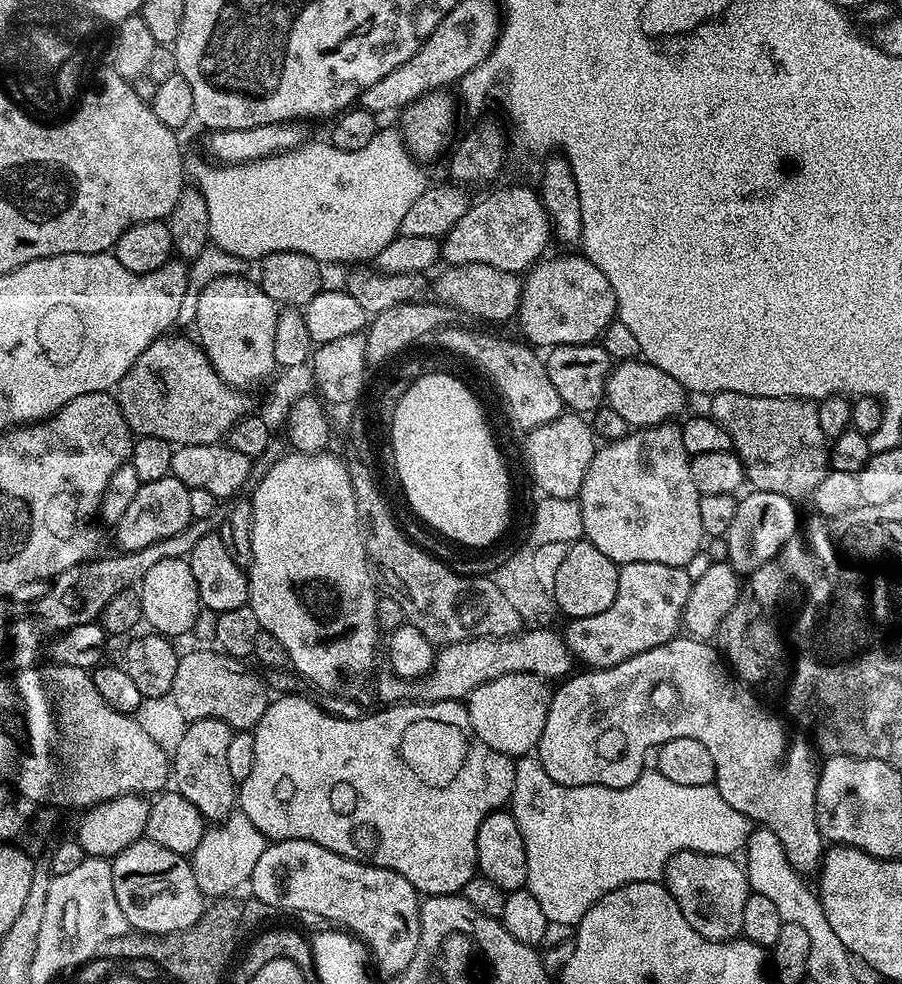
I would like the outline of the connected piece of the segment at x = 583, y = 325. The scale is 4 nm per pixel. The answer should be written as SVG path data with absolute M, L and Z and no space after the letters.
M583 254L548 259L544 258L533 264L527 269L522 280L518 321L520 320L520 328L524 331L523 339L529 345L539 346L544 350L557 348L563 344L597 343L609 324L617 319L616 299L608 275L602 274L602 270L598 270L598 266L594 266L594 262L590 262Z

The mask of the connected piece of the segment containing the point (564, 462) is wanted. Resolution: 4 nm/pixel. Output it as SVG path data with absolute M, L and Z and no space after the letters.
M565 411L554 422L546 422L537 428L527 429L524 440L524 460L532 480L545 496L575 500L586 478L586 470L598 447L591 423L583 415Z

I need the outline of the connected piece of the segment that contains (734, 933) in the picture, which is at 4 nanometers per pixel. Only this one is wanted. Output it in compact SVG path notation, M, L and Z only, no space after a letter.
M679 852L668 860L662 880L674 902L678 902L682 918L686 918L702 938L726 941L741 935L742 910L746 907L750 889L743 867L733 857Z

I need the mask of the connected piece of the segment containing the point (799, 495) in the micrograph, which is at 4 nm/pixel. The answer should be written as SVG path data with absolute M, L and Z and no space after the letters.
M737 392L711 393L712 419L730 434L732 451L744 464L747 483L758 492L773 492L793 502L807 501L818 482L830 470L829 441L825 439L818 420L817 405L810 400L762 398Z

